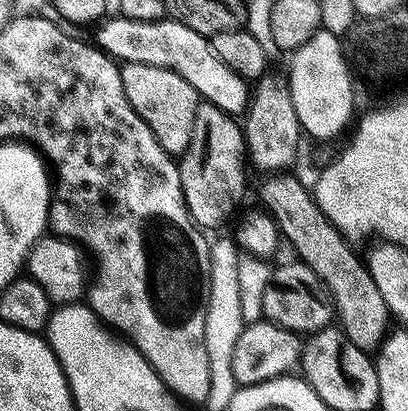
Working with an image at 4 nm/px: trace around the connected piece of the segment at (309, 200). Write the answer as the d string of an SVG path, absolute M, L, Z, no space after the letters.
M270 175L265 180L261 188L264 211L273 217L284 243L297 251L296 259L307 265L327 289L339 327L347 339L355 342L359 350L376 353L391 326L387 302L383 302L383 294L379 294L379 286L375 286L362 257L360 260L353 253L354 245L321 213L314 193L291 175Z

